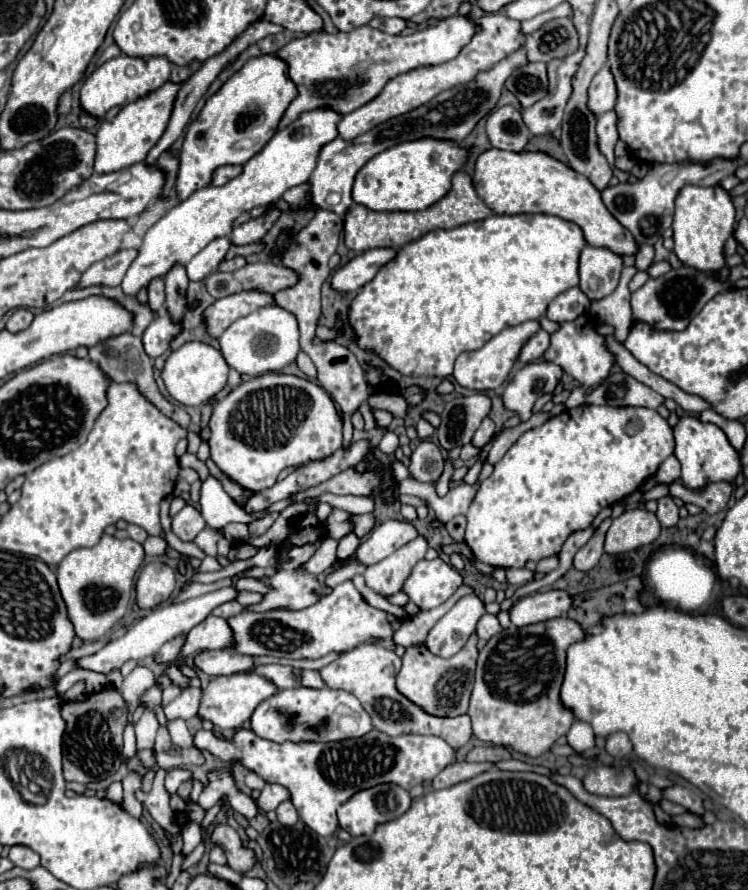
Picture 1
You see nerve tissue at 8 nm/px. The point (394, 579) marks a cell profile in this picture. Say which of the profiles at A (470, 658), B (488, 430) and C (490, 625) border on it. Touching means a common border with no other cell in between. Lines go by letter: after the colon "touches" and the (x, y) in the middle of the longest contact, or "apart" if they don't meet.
A: apart
B: apart
C: apart

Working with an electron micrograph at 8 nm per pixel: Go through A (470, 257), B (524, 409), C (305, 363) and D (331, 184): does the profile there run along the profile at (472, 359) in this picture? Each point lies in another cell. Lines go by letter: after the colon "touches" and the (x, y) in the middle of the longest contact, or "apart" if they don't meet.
A: touches (490, 339)
B: touches (509, 377)
C: apart
D: apart

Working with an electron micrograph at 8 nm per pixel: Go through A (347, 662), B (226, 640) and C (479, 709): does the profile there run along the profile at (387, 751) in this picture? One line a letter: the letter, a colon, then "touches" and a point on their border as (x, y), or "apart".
A: touches (417, 734)
B: apart
C: apart

